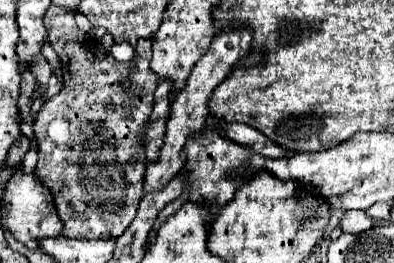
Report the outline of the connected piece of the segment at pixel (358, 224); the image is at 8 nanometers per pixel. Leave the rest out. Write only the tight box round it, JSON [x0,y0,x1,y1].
[340,211,376,233]

